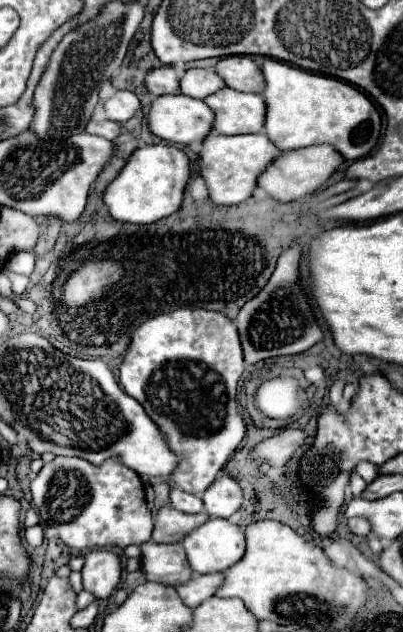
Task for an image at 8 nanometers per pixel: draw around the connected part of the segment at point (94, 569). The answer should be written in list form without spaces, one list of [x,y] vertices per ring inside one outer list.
[[[95,549],[85,555],[83,585],[97,599],[107,599],[121,579],[121,559],[107,549]]]

